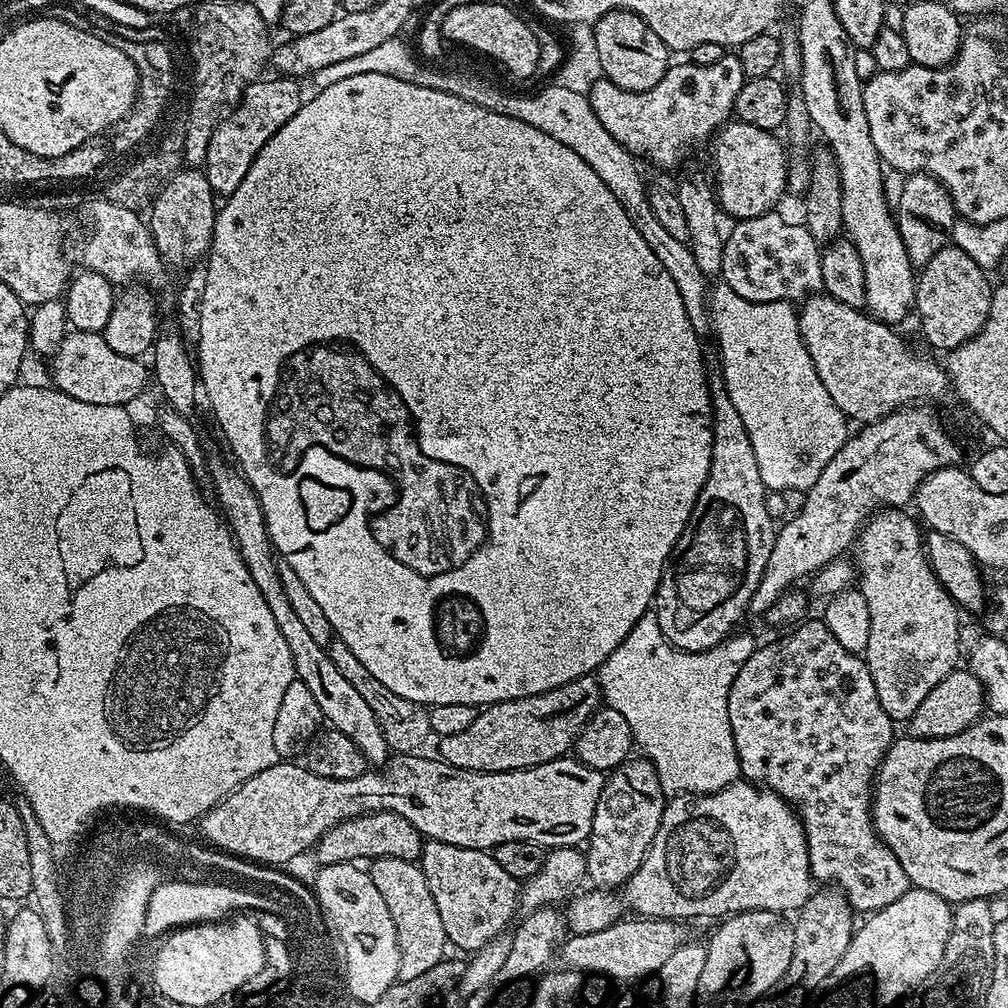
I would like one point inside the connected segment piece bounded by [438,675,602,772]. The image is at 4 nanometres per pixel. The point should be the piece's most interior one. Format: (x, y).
(525, 732)

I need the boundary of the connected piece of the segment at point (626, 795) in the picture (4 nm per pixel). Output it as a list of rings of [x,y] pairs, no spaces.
[[[629,758],[607,773],[604,789],[598,798],[598,810],[594,810],[592,832],[586,841],[587,879],[597,889],[616,890],[642,866],[650,846],[654,842],[654,834],[658,834],[658,826],[662,822],[666,797],[662,790],[662,782],[658,782],[658,774],[652,761],[647,758]]]

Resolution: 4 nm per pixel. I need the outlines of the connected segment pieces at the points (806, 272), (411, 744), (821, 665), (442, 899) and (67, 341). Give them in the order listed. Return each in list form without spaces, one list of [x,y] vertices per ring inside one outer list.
[[[773,210],[758,218],[739,220],[725,237],[722,282],[747,301],[796,302],[823,289],[821,245],[803,224],[788,222],[778,213]]]
[[[333,639],[327,649],[330,662],[338,666],[346,682],[350,682],[350,686],[354,686],[354,690],[358,690],[358,694],[362,694],[362,699],[370,705],[370,710],[374,710],[374,718],[378,718],[378,726],[382,726],[382,738],[386,738],[389,749],[396,754],[419,753],[428,736],[433,735],[428,708],[418,702],[410,702],[410,698],[402,698],[402,694],[394,694],[394,690],[386,690],[386,686],[382,686],[382,682],[378,682],[378,678],[374,678],[362,662],[358,662],[355,654],[350,654],[346,642]]]
[[[805,619],[803,622],[797,623],[789,632],[792,632],[789,636],[784,636],[781,640],[766,645],[765,648],[764,645],[757,647],[756,653],[738,672],[738,678],[734,678],[734,686],[730,686],[728,713],[730,714],[730,730],[734,734],[734,746],[740,759],[740,774],[749,784],[763,786],[772,792],[777,792],[783,800],[787,800],[796,809],[796,815],[799,816],[806,834],[813,881],[829,880],[832,883],[829,885],[835,886],[843,892],[844,897],[851,902],[857,913],[875,913],[880,908],[897,902],[898,898],[902,898],[910,889],[906,870],[902,870],[902,862],[898,862],[898,858],[894,858],[890,846],[886,846],[884,839],[876,833],[876,824],[872,820],[872,793],[876,782],[876,771],[884,761],[884,756],[894,739],[894,733],[892,733],[894,722],[886,714],[886,710],[882,710],[882,706],[878,702],[878,690],[874,690],[874,678],[870,678],[870,670],[864,663],[863,655],[846,650],[846,646],[839,644],[838,638],[834,638],[834,634],[830,634],[823,619]]]
[[[425,839],[418,863],[426,874],[426,883],[430,886],[430,894],[434,894],[438,914],[442,917],[442,926],[446,926],[448,942],[453,949],[461,948],[466,952],[465,954],[473,954],[480,948],[486,947],[496,937],[503,937],[513,921],[517,919],[521,885],[514,878],[510,878],[510,874],[506,874],[502,866],[498,866],[491,851]]]
[[[69,331],[57,345],[51,360],[51,383],[56,391],[64,392],[78,402],[90,402],[94,406],[131,405],[131,400],[142,395],[144,387],[150,384],[149,365],[143,359],[123,356],[110,350],[99,332]]]

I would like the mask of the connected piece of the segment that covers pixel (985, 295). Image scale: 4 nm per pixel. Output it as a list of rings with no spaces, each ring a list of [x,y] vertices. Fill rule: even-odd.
[[[949,246],[923,265],[916,281],[915,315],[920,315],[920,328],[924,336],[936,348],[951,350],[962,346],[986,322],[990,314],[990,302],[994,284],[988,281],[989,273],[978,266],[965,250]]]

